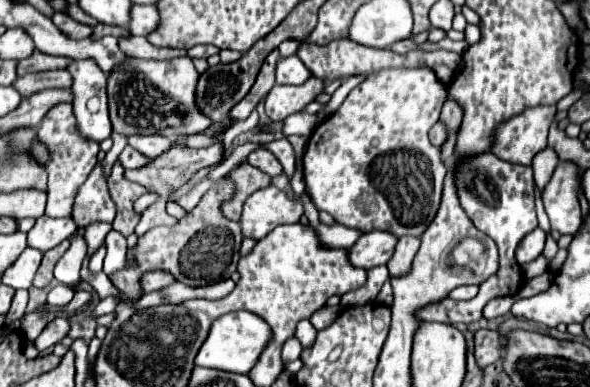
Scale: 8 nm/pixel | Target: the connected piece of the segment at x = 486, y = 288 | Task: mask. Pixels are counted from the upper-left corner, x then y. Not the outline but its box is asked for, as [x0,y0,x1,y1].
[417,154,537,324]

